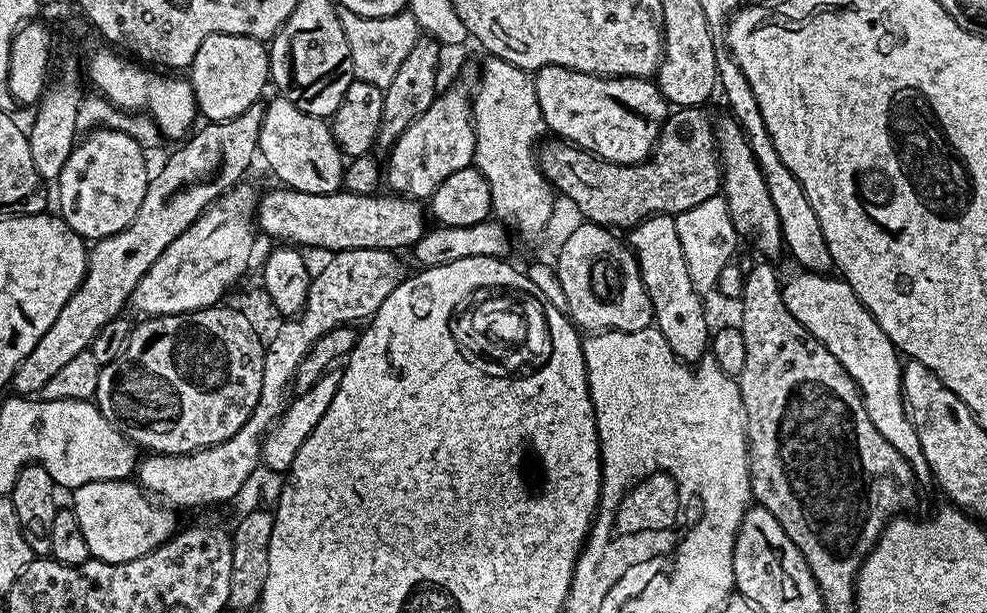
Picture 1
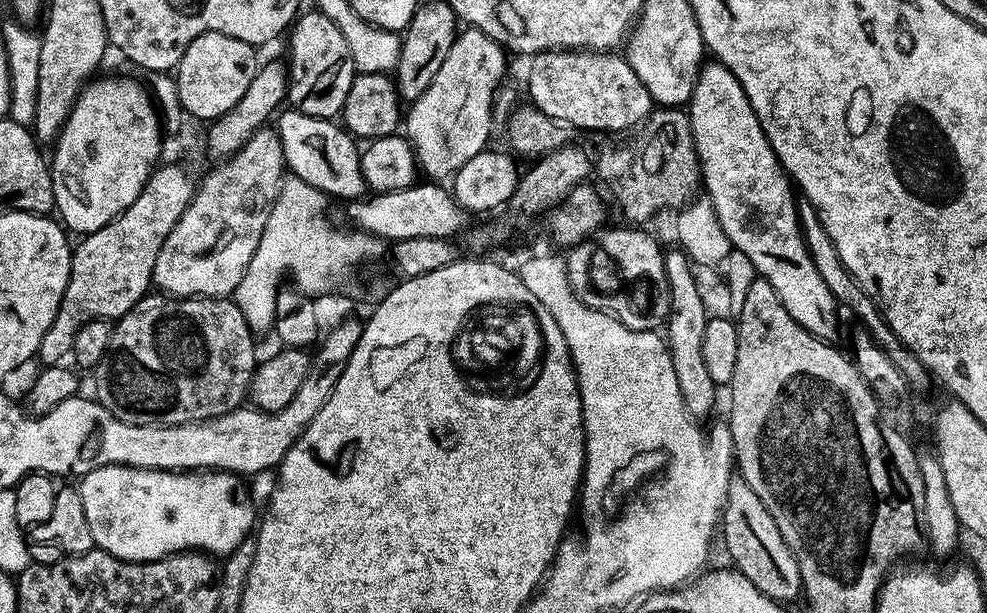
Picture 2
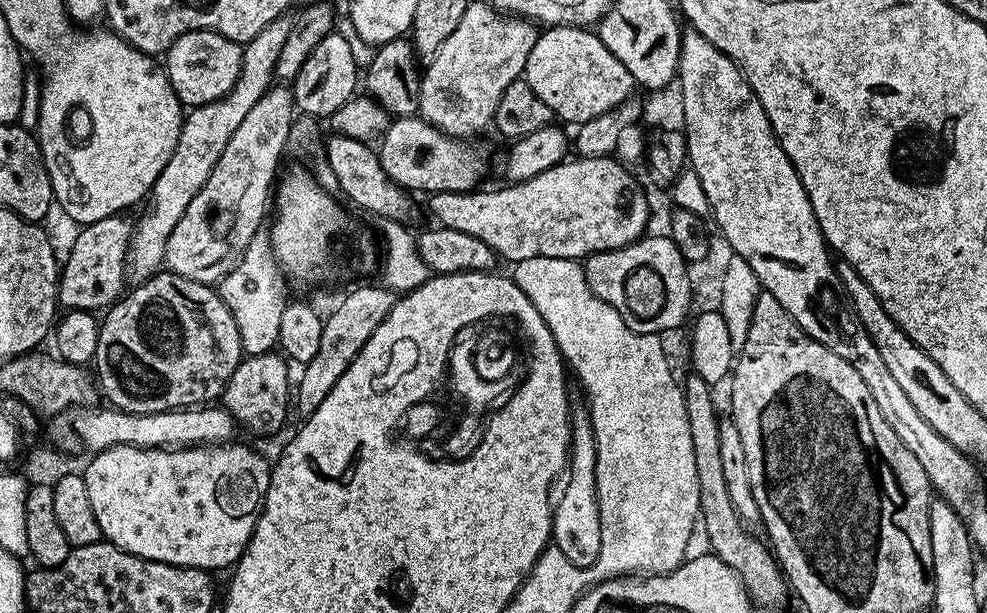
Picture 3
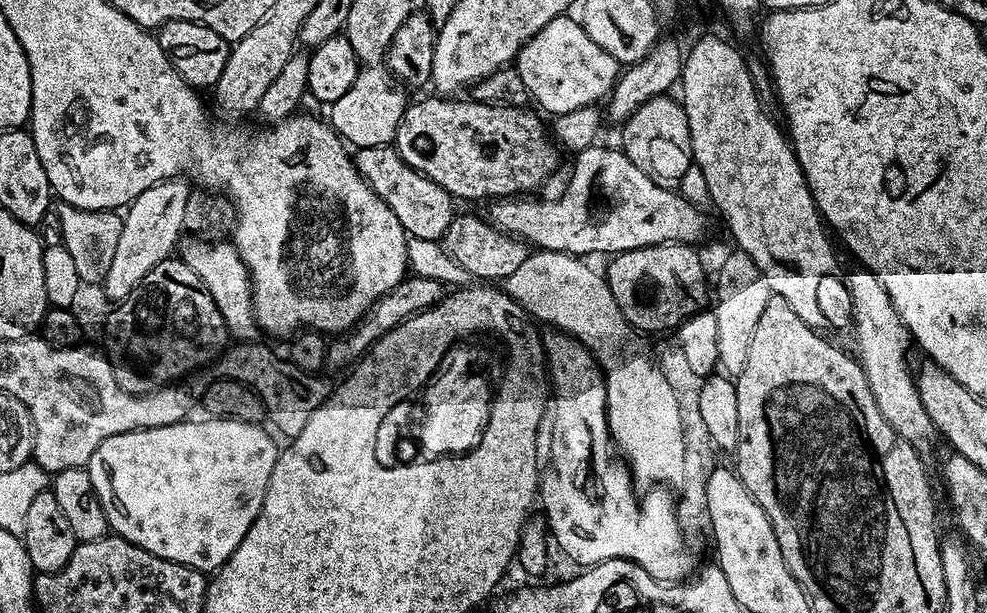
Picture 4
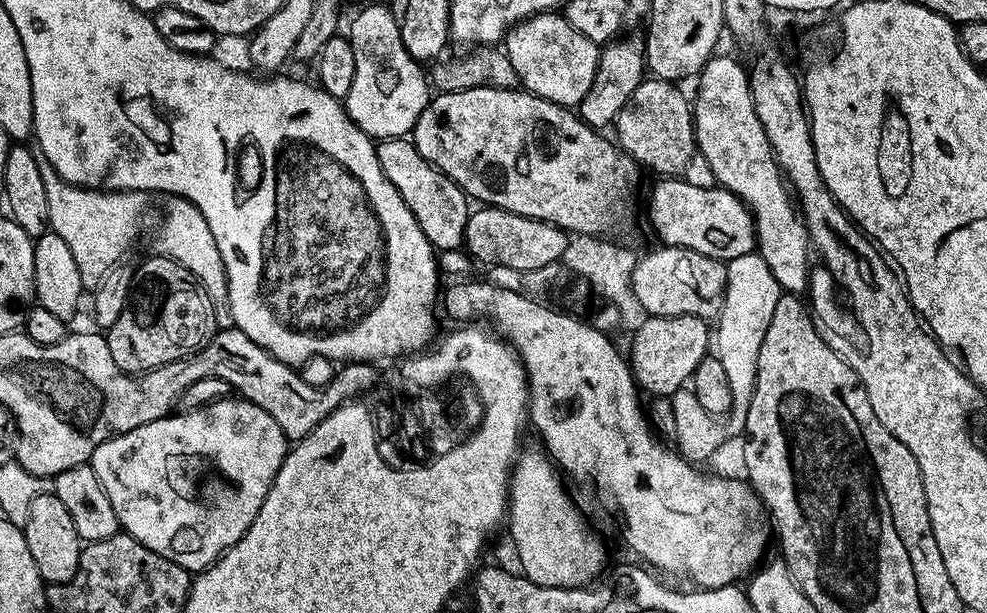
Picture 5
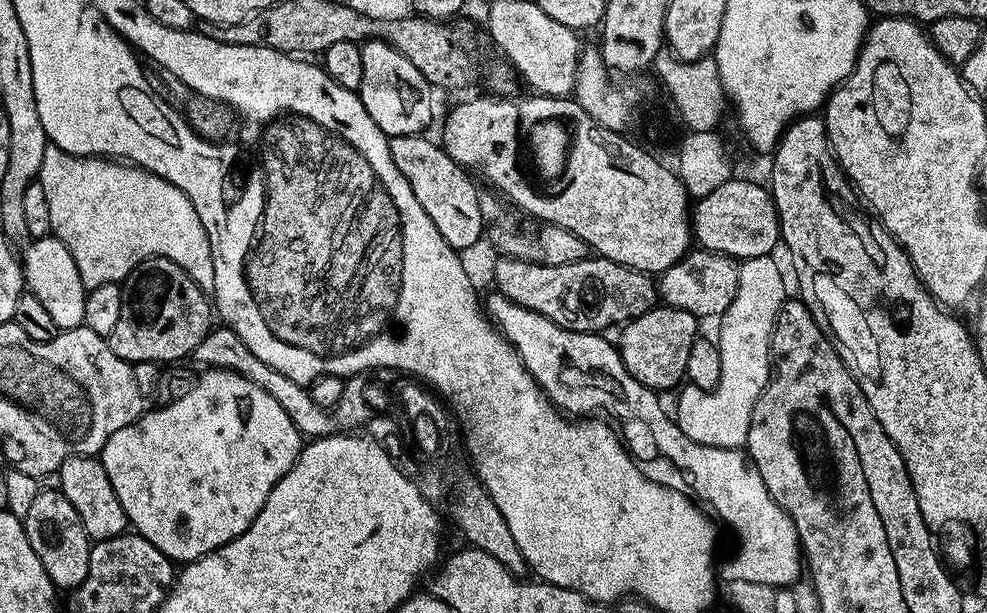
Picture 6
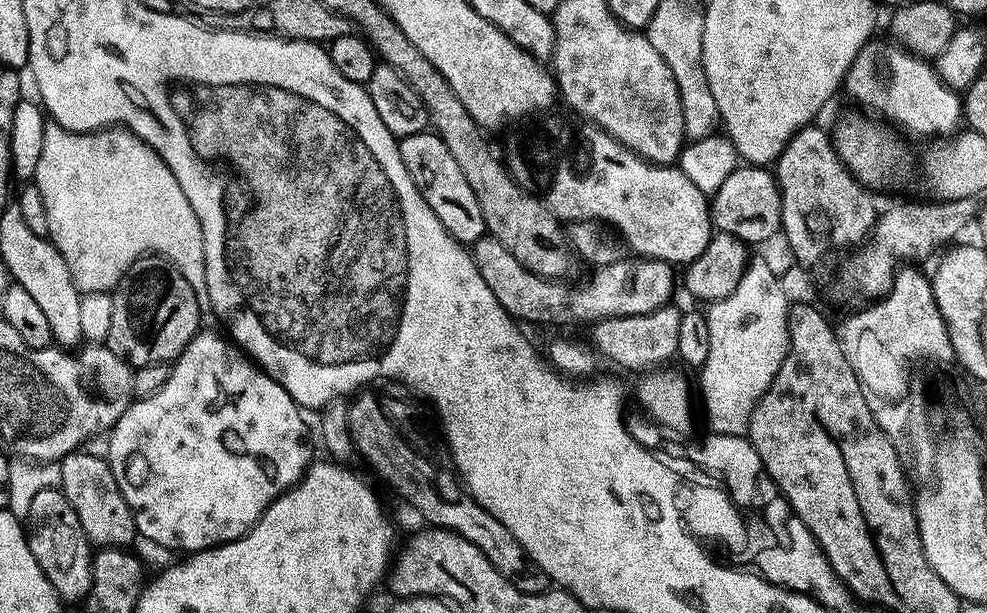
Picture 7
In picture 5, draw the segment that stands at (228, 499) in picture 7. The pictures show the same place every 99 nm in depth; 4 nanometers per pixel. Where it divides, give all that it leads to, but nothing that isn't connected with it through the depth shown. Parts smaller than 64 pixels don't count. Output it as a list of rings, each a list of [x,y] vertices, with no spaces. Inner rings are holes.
[[[243,398],[214,400],[200,408],[180,410],[177,413],[177,416],[169,414],[154,422],[146,422],[129,432],[112,436],[94,450],[90,463],[94,474],[98,474],[98,482],[102,482],[106,490],[106,498],[110,498],[110,506],[114,506],[114,514],[118,518],[121,529],[138,542],[142,542],[142,546],[154,550],[154,554],[162,554],[162,558],[170,558],[170,562],[178,562],[178,566],[185,568],[189,574],[199,574],[211,564],[215,564],[219,556],[223,556],[228,549],[233,548],[246,534],[246,530],[262,510],[262,502],[272,489],[274,478],[282,466],[284,457],[288,454],[290,442],[282,434],[282,426],[278,426],[278,422],[274,422],[274,418],[270,418],[270,414],[262,410],[262,406],[254,406],[254,402]]]

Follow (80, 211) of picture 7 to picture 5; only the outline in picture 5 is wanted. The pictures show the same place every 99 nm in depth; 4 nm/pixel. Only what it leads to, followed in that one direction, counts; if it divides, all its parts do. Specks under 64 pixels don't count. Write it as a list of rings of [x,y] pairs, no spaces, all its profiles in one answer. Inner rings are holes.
[[[40,160],[42,182],[46,182],[46,202],[50,206],[48,227],[70,246],[70,254],[78,266],[85,289],[94,290],[110,269],[132,248],[136,235],[140,232],[140,219],[144,216],[145,193],[109,192],[79,188],[68,184],[50,166],[50,162]],[[172,198],[164,208],[164,221],[160,224],[160,233],[156,236],[155,251],[178,261],[183,268],[190,270],[194,278],[206,290],[216,315],[217,329],[233,327],[230,306],[228,305],[228,279],[222,266],[222,254],[218,254],[218,242],[206,226],[206,218],[188,200]]]

